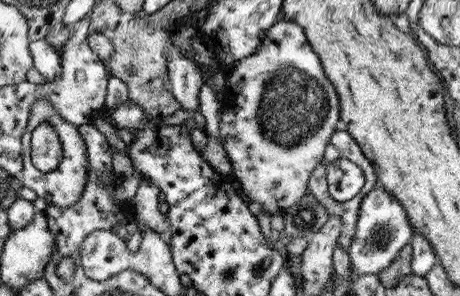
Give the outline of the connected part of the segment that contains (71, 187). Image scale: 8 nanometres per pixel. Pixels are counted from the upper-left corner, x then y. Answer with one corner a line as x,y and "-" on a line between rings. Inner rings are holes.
40,100
40,102
34,102
32,104
32,112
28,121
27,128
25,129
24,135
21,137
21,145
23,148
23,169
20,174
21,183
24,186
28,186
36,192
38,198
43,198
46,203
60,207
60,209
68,209
74,207
76,202
80,201
83,197
84,189
86,188
88,173
89,173
89,158
87,153
86,144
78,132
78,127
72,126
62,115
58,114
48,100
-
40,124
50,124
58,138
60,138
60,144
63,148
63,159
60,164
50,172
42,172
38,170
31,161
31,135
32,132

